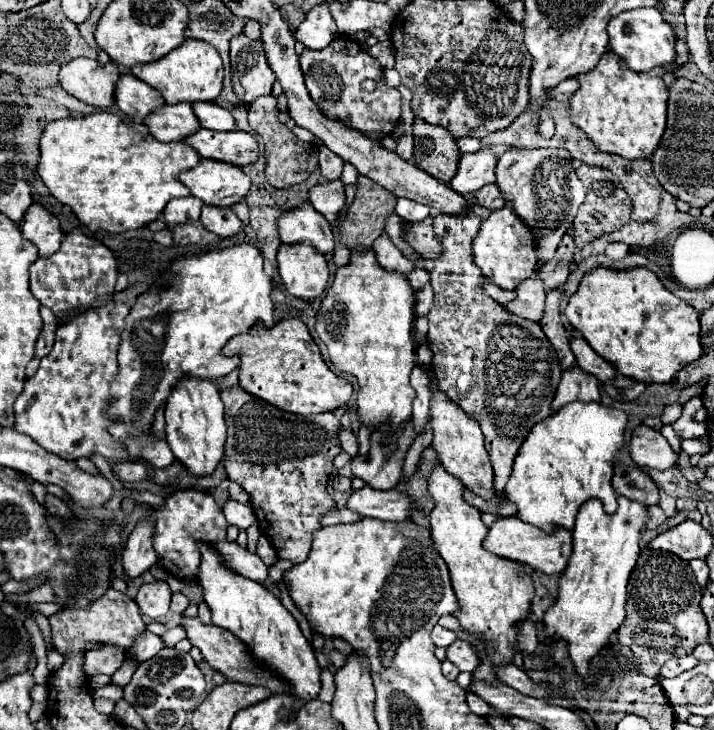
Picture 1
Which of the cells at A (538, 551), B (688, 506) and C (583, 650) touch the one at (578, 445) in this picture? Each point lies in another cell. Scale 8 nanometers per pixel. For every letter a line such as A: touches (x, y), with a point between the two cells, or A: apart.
A: touches (540, 527)
B: apart
C: touches (602, 505)

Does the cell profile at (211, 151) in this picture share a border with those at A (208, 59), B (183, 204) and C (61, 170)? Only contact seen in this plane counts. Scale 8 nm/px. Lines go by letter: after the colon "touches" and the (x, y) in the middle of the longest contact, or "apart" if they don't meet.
A: apart
B: apart
C: touches (192, 148)

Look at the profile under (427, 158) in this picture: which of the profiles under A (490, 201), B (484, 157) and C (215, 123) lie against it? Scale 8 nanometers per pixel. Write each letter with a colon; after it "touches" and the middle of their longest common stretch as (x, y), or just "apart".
A: apart
B: touches (457, 169)
C: apart

